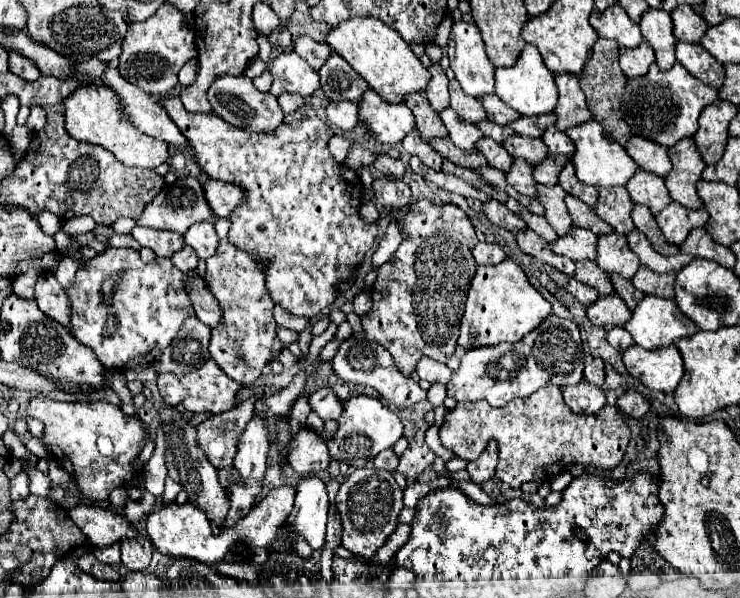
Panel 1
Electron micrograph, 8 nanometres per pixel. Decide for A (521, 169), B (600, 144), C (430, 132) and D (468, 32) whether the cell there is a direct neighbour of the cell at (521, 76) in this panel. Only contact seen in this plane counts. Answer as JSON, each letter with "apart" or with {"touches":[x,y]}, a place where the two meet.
{"A":"apart","B":"apart","C":"apart","D":{"touches":[495,80]}}

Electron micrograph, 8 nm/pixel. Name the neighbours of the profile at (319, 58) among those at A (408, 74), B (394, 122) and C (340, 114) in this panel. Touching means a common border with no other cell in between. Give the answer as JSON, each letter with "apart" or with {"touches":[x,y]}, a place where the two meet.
{"A":{"touches":[329,45]},"B":"apart","C":"apart"}

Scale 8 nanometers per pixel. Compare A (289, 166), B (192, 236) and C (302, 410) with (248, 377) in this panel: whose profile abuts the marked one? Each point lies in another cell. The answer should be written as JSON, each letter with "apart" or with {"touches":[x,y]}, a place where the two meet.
{"A":{"touches":[256,263]},"B":{"touches":[214,252]},"C":"apart"}

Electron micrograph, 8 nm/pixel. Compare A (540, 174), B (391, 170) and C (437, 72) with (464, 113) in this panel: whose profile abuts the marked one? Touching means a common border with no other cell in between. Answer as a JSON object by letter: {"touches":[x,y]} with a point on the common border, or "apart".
{"A":"apart","B":"apart","C":{"touches":[449,94]}}

